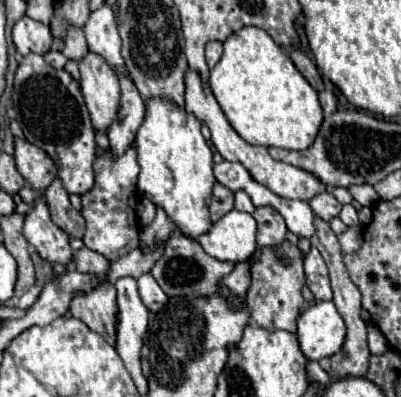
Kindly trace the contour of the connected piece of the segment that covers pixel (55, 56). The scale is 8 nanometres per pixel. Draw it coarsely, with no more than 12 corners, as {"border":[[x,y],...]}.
{"border":[[47,51],[43,57],[53,69],[63,69],[67,59],[61,51]]}

